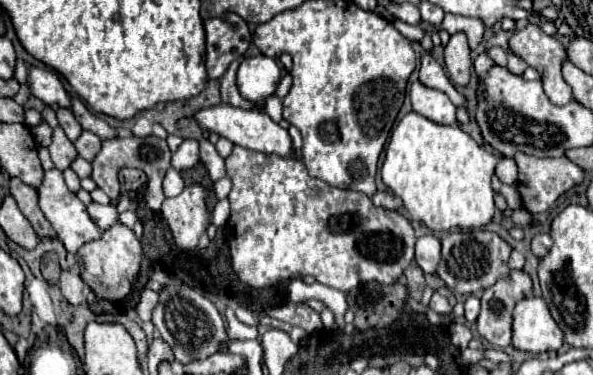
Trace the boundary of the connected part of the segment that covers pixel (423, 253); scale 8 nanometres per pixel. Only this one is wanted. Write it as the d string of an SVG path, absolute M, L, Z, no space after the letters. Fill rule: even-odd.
M424 235L416 241L416 261L424 273L436 275L440 263L440 241L434 235Z

